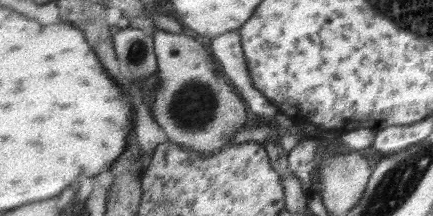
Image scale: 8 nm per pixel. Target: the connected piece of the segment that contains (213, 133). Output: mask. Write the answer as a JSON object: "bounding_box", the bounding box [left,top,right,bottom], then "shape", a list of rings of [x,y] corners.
{"bounding_box":[151,28,248,155],"shape":[[[160,28],[155,30],[152,36],[159,83],[153,89],[151,113],[159,127],[167,134],[168,141],[175,143],[181,149],[195,151],[200,155],[210,155],[229,146],[231,137],[246,125],[248,108],[243,100],[234,92],[233,86],[221,77],[221,70],[200,42],[193,41],[187,35],[173,35]]]}

